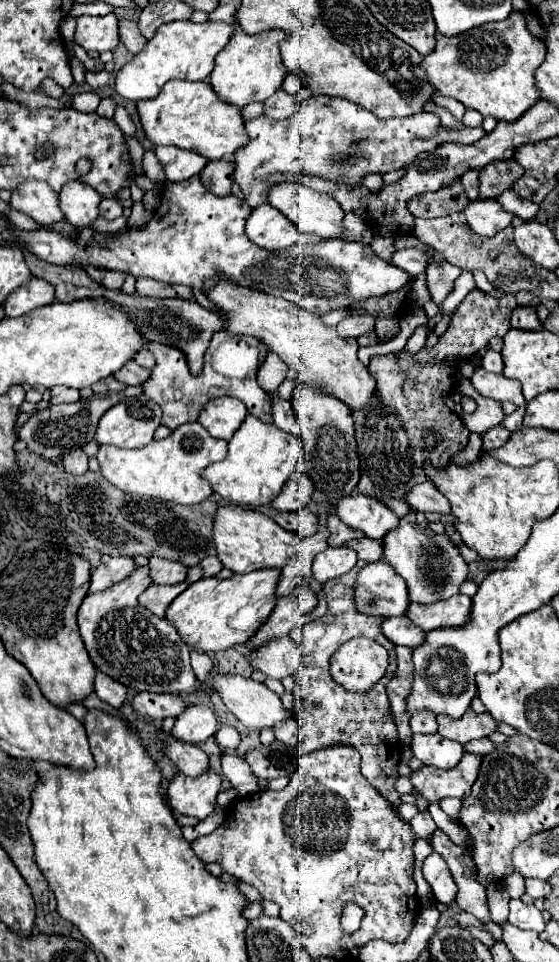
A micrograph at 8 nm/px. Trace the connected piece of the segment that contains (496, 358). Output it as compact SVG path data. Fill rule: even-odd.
M486 350L486 354L482 356L482 368L486 368L488 372L502 372L502 354L494 352L494 350Z

